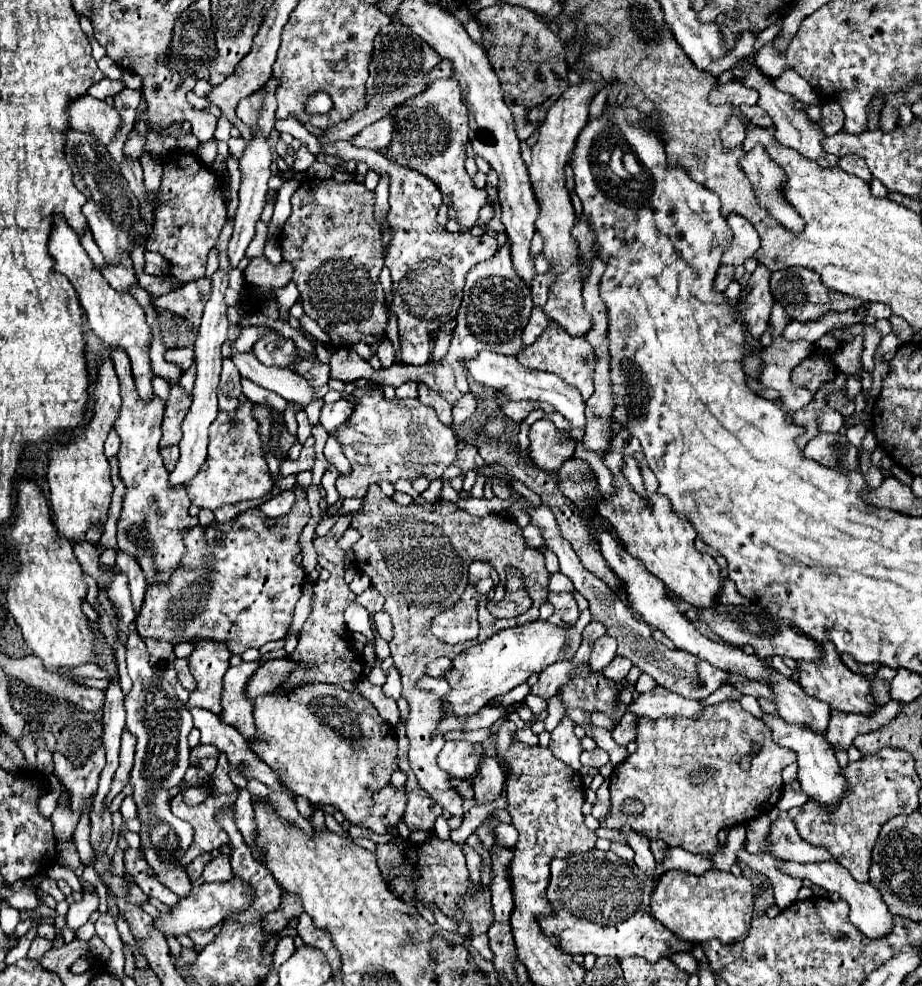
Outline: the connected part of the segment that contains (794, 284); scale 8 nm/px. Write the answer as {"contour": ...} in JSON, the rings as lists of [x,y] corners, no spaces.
{"contour":[[[789,267],[785,271],[775,271],[771,275],[771,293],[773,293],[775,301],[783,305],[785,313],[797,321],[815,321],[827,313],[833,313],[833,311],[837,311],[837,313],[857,311],[857,307],[865,305],[863,299],[847,297],[847,295],[841,295],[837,291],[829,291],[827,287],[821,285],[819,275],[811,269],[805,269],[805,267]]]}

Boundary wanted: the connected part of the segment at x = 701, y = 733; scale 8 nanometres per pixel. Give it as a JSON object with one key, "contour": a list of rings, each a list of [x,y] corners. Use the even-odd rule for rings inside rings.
{"contour":[[[721,701],[705,709],[701,719],[683,717],[661,717],[661,719],[639,719],[637,723],[637,751],[621,763],[611,775],[611,811],[601,823],[607,829],[621,829],[621,825],[631,825],[633,831],[647,835],[649,839],[661,839],[669,847],[681,847],[689,853],[711,857],[717,851],[717,833],[739,823],[749,823],[751,819],[769,813],[783,793],[781,769],[795,763],[793,751],[773,743],[769,727],[747,713],[739,701]],[[753,757],[751,767],[745,771],[741,759]],[[625,797],[639,797],[643,803],[641,815],[625,817],[621,813],[621,803]]]}

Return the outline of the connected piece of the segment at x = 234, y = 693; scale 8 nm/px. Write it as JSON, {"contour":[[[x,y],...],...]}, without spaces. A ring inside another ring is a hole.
{"contour":[[[261,661],[253,663],[241,663],[237,667],[231,667],[225,673],[225,691],[223,691],[223,713],[221,721],[229,723],[231,727],[239,729],[239,733],[245,739],[251,739],[255,735],[255,723],[253,723],[253,703],[245,697],[245,685],[247,679],[253,675],[253,671],[261,665]]]}

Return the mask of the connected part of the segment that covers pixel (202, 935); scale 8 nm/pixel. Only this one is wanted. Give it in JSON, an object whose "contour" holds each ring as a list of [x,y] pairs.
{"contour":[[[191,931],[189,937],[191,937],[191,941],[193,941],[197,947],[205,947],[205,945],[209,945],[209,943],[215,939],[215,935],[213,935],[211,931]]]}

